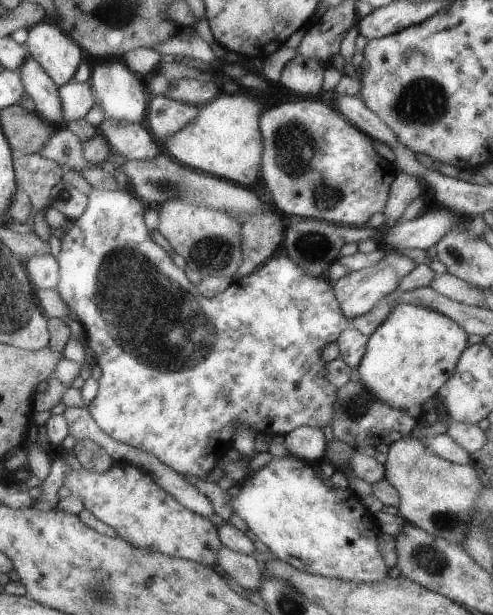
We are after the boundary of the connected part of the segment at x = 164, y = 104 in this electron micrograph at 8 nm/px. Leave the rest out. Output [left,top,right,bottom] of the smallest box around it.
[144,96,199,141]

